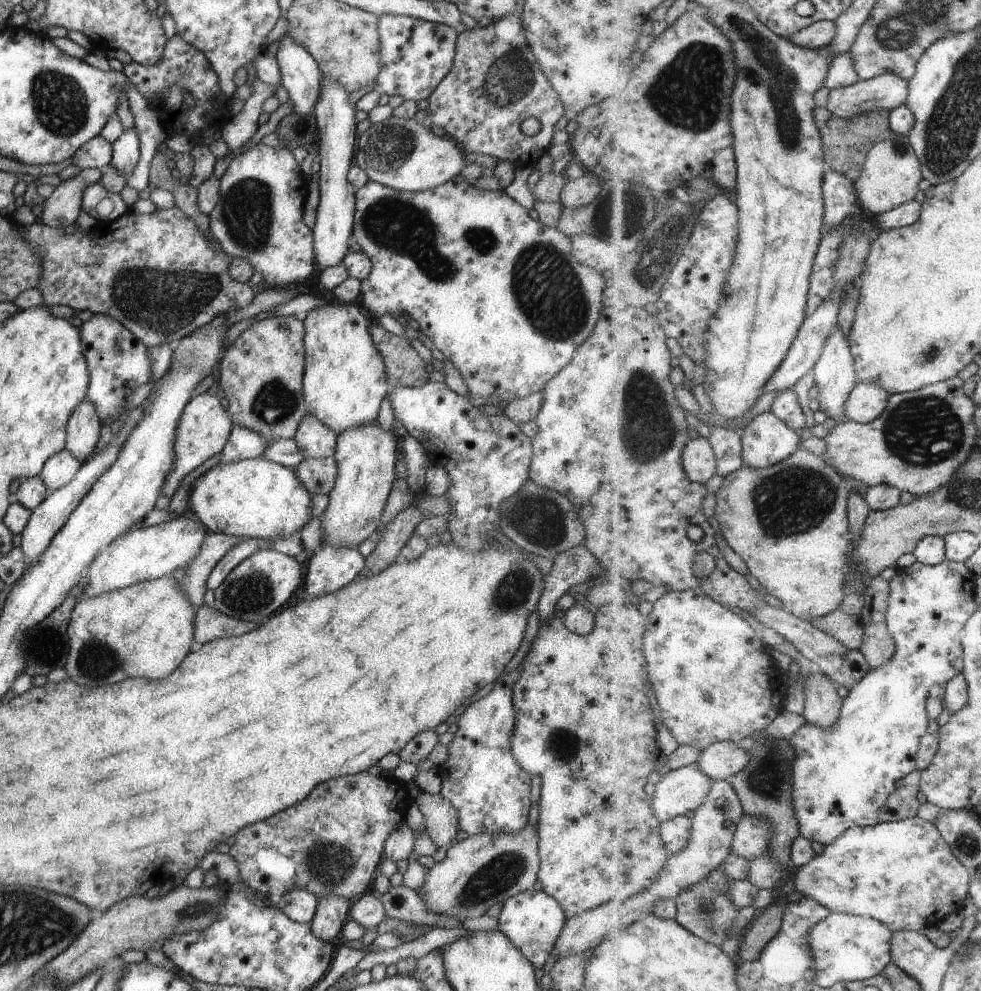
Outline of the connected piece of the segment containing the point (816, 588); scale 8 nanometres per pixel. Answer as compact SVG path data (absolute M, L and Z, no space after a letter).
M802 447L798 448L795 454L792 454L787 460L764 469L758 469L745 464L738 471L726 477L722 486L715 494L718 499L715 518L719 522L722 536L727 540L730 548L742 558L746 566L753 573L753 576L761 582L767 592L782 602L784 608L810 623L813 622L814 618L824 617L841 609L842 602L845 600L848 591L846 582L846 577L850 572L848 553L850 552L853 534L850 530L850 518L848 515L848 500L851 490L847 490L847 486L843 482L844 478L842 474L839 474L835 470L835 467L825 460L823 455L813 454L812 451Z

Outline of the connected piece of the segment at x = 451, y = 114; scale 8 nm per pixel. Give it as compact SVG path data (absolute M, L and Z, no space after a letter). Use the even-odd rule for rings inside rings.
M520 12L498 20L492 20L484 27L468 28L456 36L454 57L449 72L431 91L424 109L423 123L428 127L439 125L445 129L446 136L467 154L485 154L496 158L497 162L506 160L516 168L531 168L551 145L555 122L564 113L563 103L545 78L525 40ZM534 116L540 124L538 132L531 135L521 133L519 124L525 118Z

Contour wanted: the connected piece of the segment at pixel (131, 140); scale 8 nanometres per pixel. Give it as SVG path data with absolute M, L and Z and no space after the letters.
M134 126L123 131L112 143L110 165L126 178L133 172L140 157L139 139Z

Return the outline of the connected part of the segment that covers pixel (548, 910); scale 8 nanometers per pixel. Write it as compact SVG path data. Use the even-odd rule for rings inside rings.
M530 888L506 898L498 915L497 930L535 967L543 966L566 921L559 903L549 894Z

